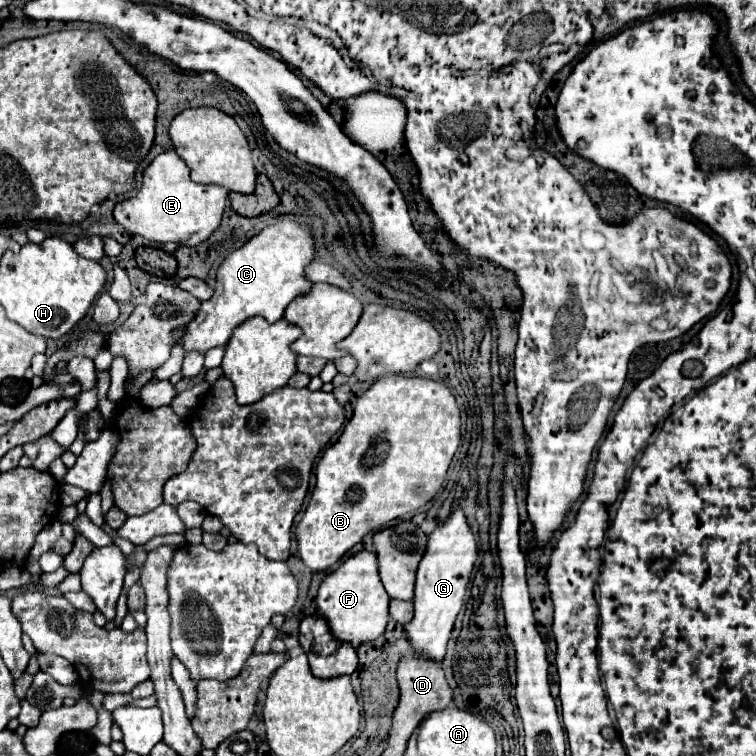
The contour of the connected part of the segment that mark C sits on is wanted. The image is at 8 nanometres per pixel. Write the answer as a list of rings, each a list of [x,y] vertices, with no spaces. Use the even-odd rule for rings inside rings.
[[[280,222],[264,228],[220,264],[216,274],[214,296],[202,302],[194,320],[172,332],[174,344],[182,346],[184,354],[206,354],[210,348],[224,348],[234,328],[252,316],[260,314],[270,324],[278,322],[286,306],[298,294],[306,294],[310,290],[312,282],[304,278],[304,266],[312,258],[314,240],[308,228],[298,226],[294,222]]]

